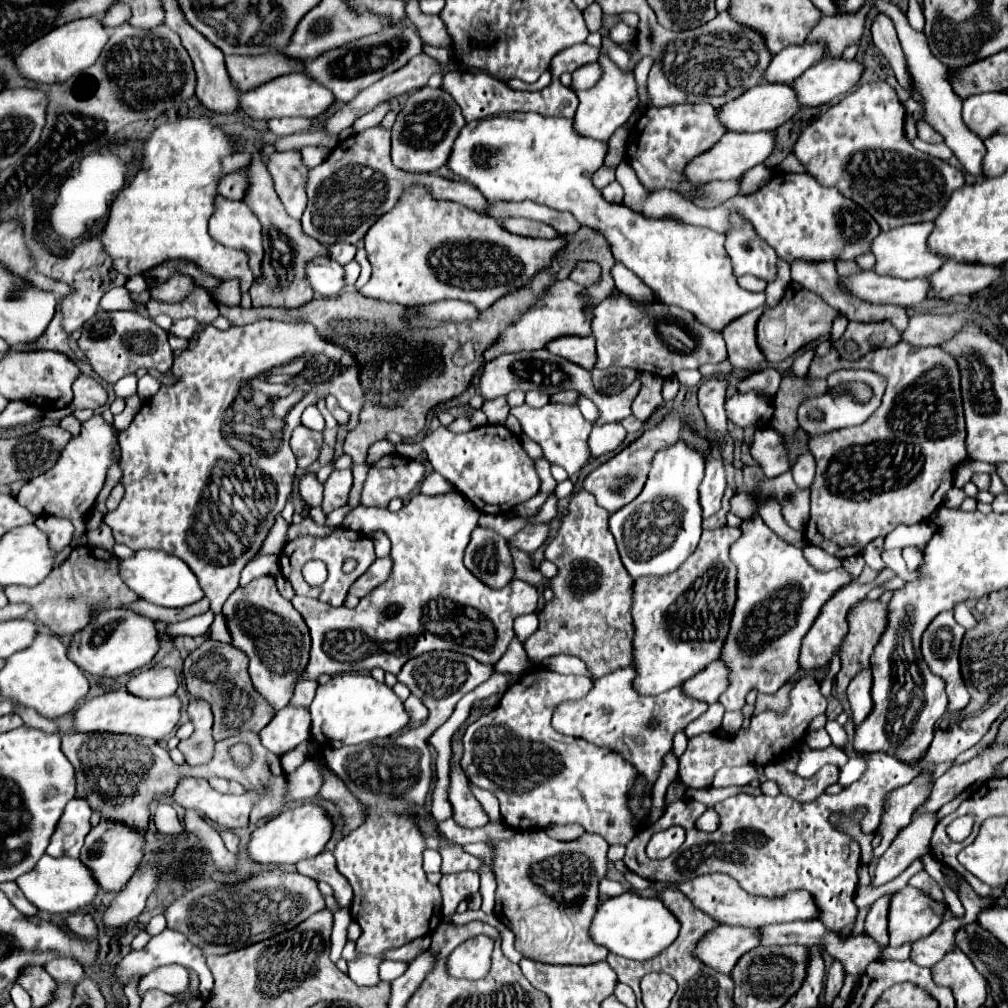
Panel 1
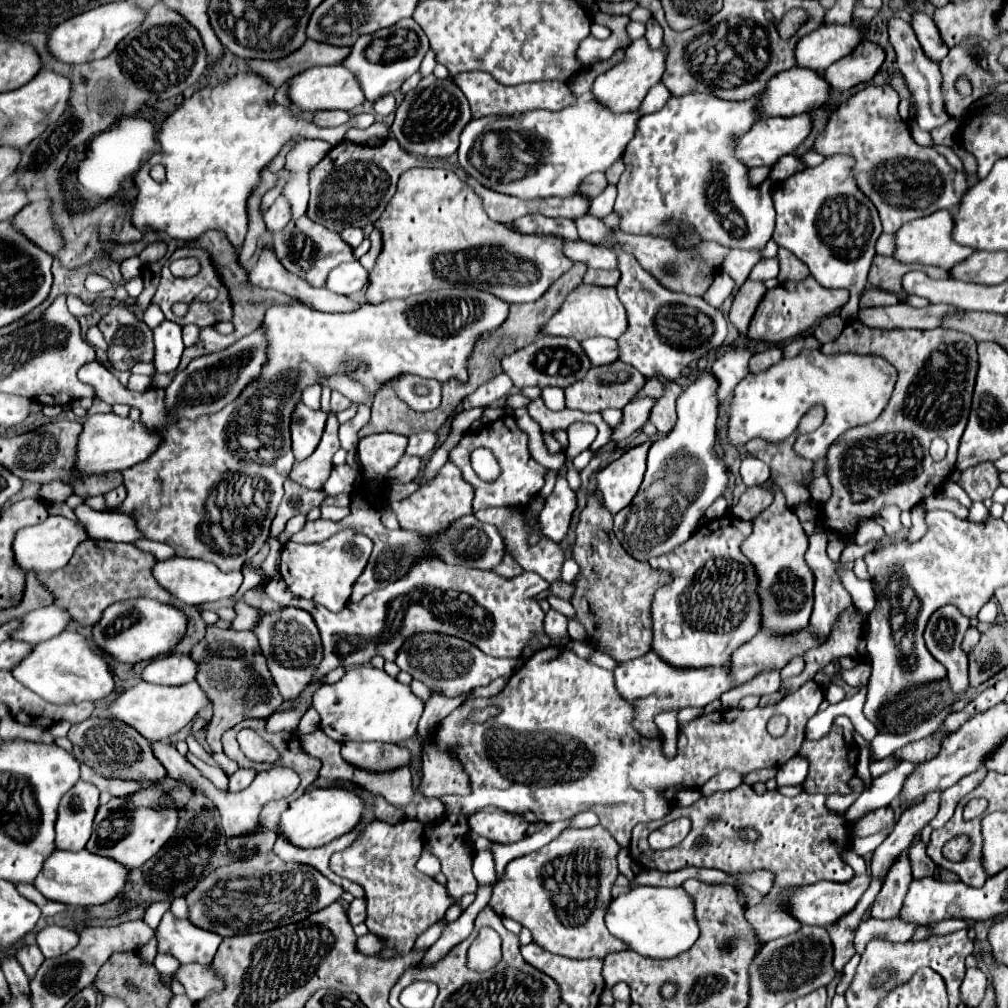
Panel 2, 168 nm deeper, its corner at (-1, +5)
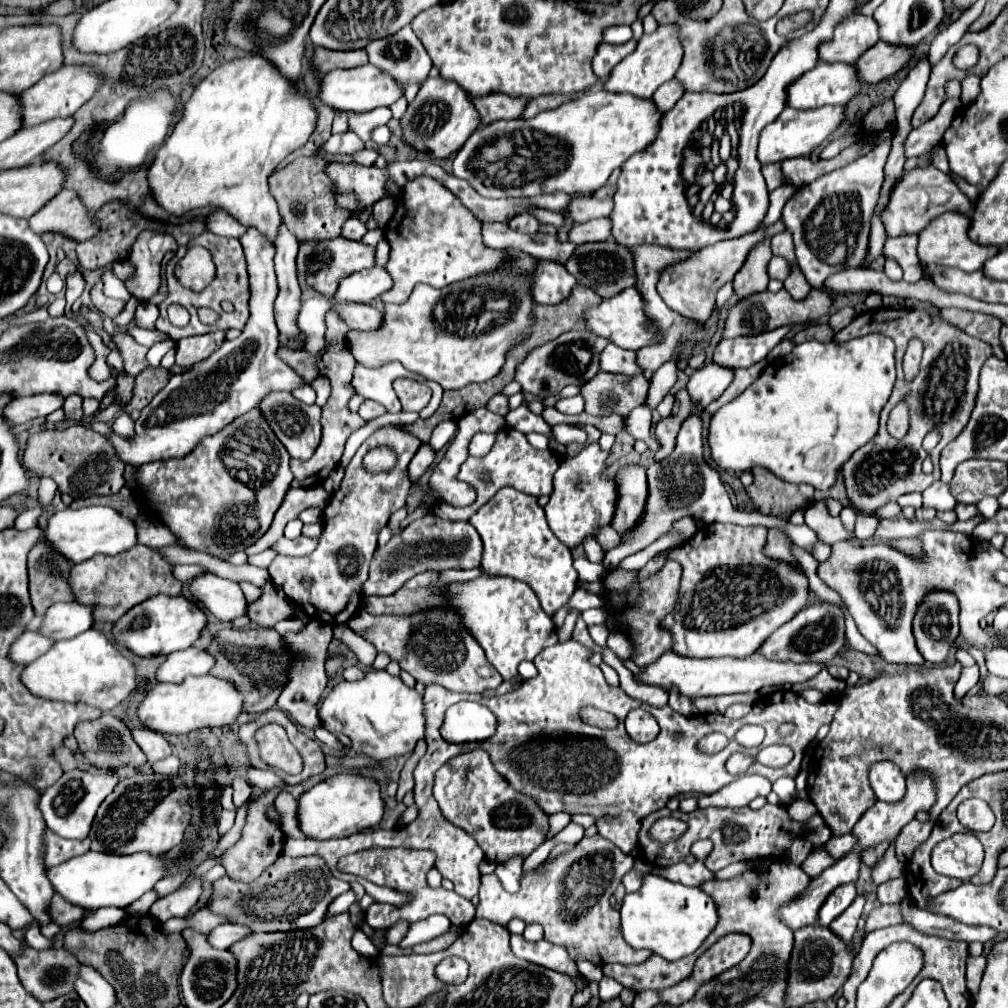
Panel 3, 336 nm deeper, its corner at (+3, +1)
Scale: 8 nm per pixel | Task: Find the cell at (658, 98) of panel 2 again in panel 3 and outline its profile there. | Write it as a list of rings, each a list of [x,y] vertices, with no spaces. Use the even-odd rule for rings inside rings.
[[[671,79],[669,83],[663,83],[655,93],[653,93],[653,103],[657,103],[657,109],[661,111],[661,113],[665,113],[665,111],[669,111],[675,103],[677,103],[677,99],[683,95],[683,87],[675,81],[675,79]]]

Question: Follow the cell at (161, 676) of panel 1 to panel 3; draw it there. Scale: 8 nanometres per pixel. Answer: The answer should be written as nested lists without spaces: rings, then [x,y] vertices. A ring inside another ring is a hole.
[[[183,649],[167,655],[167,659],[157,669],[157,681],[161,683],[181,683],[189,675],[207,675],[209,669],[215,665],[215,659],[205,653],[203,649]]]

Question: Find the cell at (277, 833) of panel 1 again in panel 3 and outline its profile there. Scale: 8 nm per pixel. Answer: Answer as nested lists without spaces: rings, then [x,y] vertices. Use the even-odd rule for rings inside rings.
[[[335,775],[317,783],[313,789],[305,791],[299,797],[297,809],[297,823],[305,837],[309,839],[335,839],[335,837],[349,837],[357,831],[371,829],[383,817],[383,799],[381,787],[361,775]]]

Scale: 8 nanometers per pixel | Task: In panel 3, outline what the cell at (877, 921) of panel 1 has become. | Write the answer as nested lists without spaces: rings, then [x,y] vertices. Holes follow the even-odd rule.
[[[905,877],[891,879],[877,887],[877,899],[881,905],[895,905],[895,903],[901,903],[901,899],[905,897],[907,897],[907,879]]]

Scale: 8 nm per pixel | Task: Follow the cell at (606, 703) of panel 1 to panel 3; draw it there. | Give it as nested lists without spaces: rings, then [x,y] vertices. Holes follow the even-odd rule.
[[[667,651],[661,655],[657,661],[649,663],[635,679],[645,685],[655,685],[663,687],[665,691],[677,689],[681,695],[689,699],[699,699],[699,697],[717,697],[717,695],[727,695],[727,693],[755,693],[763,687],[773,687],[781,683],[801,683],[811,677],[815,677],[825,665],[823,663],[779,663],[779,661],[769,661],[761,657],[759,653],[749,655],[745,659],[731,659],[731,657],[721,657],[721,659],[689,659],[675,655]]]

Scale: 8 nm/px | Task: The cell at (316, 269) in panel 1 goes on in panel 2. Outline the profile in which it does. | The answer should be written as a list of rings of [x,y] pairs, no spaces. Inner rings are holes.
[[[359,261],[343,263],[329,273],[327,289],[341,295],[353,295],[369,283],[369,273]]]

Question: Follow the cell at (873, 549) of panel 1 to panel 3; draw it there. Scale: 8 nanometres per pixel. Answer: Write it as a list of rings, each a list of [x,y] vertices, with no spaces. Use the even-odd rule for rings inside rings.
[[[859,513],[857,515],[857,523],[855,523],[855,535],[865,541],[865,539],[871,539],[875,529],[877,529],[877,519],[871,515],[871,513]]]

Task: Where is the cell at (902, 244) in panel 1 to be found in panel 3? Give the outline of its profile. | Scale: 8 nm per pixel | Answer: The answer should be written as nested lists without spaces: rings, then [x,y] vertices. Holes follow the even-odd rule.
[[[945,213],[939,215],[937,219],[933,219],[933,223],[929,223],[929,227],[921,229],[919,235],[919,243],[917,243],[917,257],[923,265],[929,263],[937,263],[937,265],[945,265],[945,267],[957,267],[961,271],[979,271],[983,267],[983,263],[993,257],[999,249],[997,247],[983,247],[973,243],[967,237],[967,229],[969,229],[969,217],[961,215],[961,213]]]

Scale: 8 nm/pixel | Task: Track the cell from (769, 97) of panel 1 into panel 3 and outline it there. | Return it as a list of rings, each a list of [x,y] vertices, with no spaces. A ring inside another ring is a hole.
[[[817,63],[811,71],[803,73],[789,83],[787,105],[793,109],[817,109],[825,105],[845,105],[853,95],[857,95],[861,83],[857,81],[855,69],[847,63]]]

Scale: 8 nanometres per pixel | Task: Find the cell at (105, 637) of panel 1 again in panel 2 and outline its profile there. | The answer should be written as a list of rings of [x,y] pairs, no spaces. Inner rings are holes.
[[[127,599],[105,609],[101,621],[93,627],[93,641],[121,663],[139,663],[171,651],[187,631],[189,617],[173,607],[153,599]]]

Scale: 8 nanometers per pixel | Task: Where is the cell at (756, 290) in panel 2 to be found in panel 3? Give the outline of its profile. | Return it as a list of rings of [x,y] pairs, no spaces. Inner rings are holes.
[[[765,239],[749,253],[745,267],[741,267],[733,279],[733,289],[735,289],[735,295],[739,301],[753,295],[753,293],[767,289],[767,283],[769,283],[767,263],[769,263],[769,259],[771,259],[769,239]]]

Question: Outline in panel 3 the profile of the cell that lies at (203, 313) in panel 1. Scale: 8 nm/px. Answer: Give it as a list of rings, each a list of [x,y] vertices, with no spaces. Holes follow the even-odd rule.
[[[203,233],[203,235],[199,235],[197,239],[193,239],[191,245],[203,245],[203,247],[207,247],[207,249],[211,251],[213,263],[217,265],[217,275],[215,275],[215,279],[213,279],[213,283],[207,285],[203,291],[191,291],[191,289],[181,287],[181,285],[177,283],[175,275],[173,275],[173,267],[175,267],[175,263],[185,255],[187,247],[179,247],[179,251],[175,253],[175,257],[167,263],[167,287],[169,287],[169,295],[167,295],[167,299],[159,305],[159,313],[161,313],[161,315],[159,315],[155,327],[161,329],[161,331],[165,331],[173,341],[179,341],[181,337],[191,337],[191,335],[205,335],[205,333],[211,333],[211,331],[217,331],[217,329],[221,329],[221,331],[227,331],[227,329],[231,329],[231,327],[243,329],[245,323],[247,323],[247,317],[249,317],[249,283],[247,283],[247,263],[245,263],[245,255],[243,255],[243,247],[241,247],[239,239],[227,239],[227,237],[219,237],[219,235],[215,235],[215,233]],[[223,299],[227,299],[227,301],[233,303],[235,309],[233,309],[231,313],[225,313],[225,311],[221,309],[221,301],[223,301]],[[171,303],[179,303],[179,305],[183,305],[183,307],[191,313],[191,321],[189,321],[187,327],[179,329],[179,327],[173,327],[173,325],[169,323],[169,319],[167,319],[167,305],[171,305]],[[199,307],[215,309],[215,311],[221,315],[219,321],[217,321],[217,325],[203,325],[203,323],[199,323],[199,319],[197,319],[197,309],[199,309]]]

